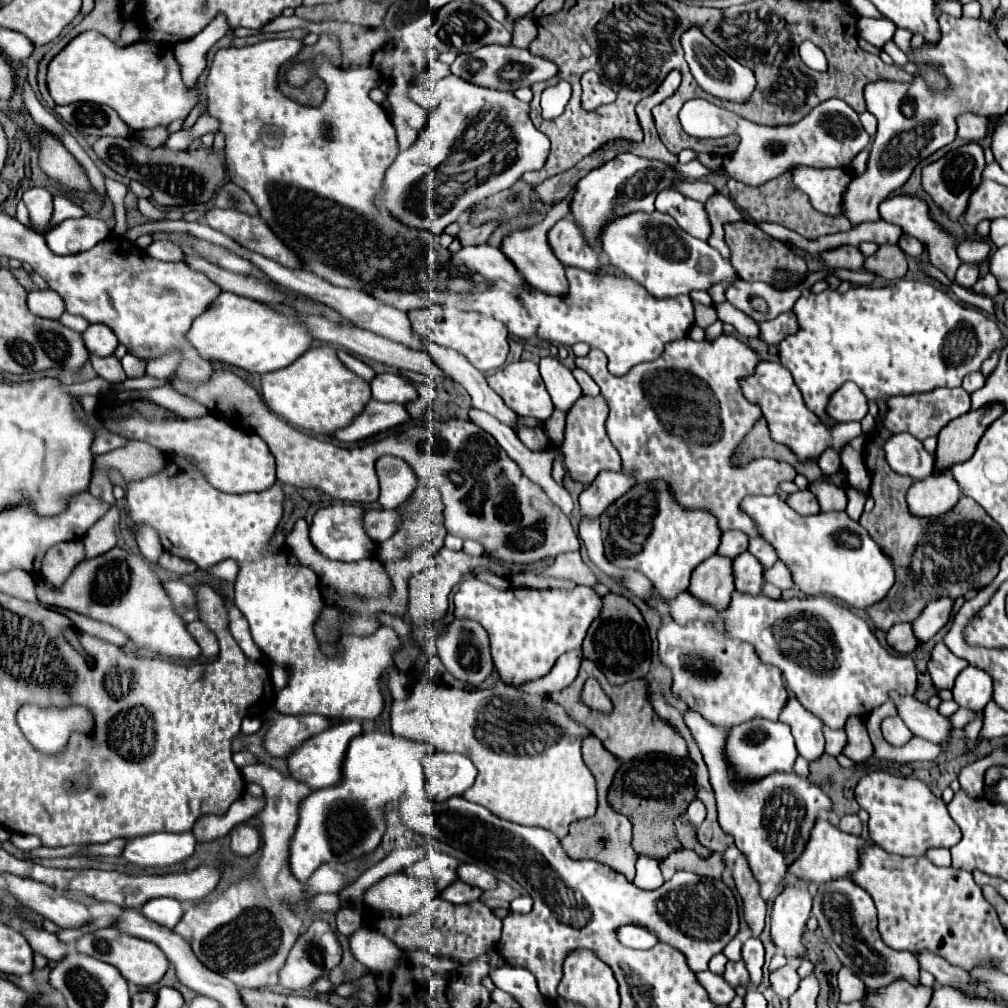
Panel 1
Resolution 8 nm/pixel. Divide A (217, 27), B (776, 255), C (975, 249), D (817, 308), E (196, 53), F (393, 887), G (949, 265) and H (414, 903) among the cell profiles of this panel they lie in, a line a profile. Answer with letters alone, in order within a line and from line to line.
A E
B
C
D
F H
G

